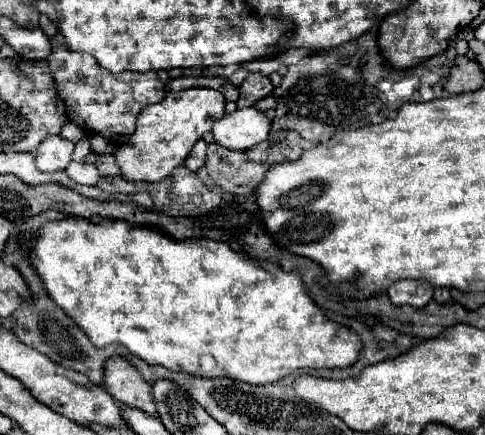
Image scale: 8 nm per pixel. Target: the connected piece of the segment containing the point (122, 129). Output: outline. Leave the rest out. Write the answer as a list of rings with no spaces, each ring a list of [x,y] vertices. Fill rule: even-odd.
[[[60,32],[52,38],[52,46],[54,48],[48,56],[48,66],[56,82],[56,92],[66,104],[66,114],[70,122],[78,124],[86,132],[96,132],[104,136],[108,142],[120,144],[122,140],[126,140],[134,132],[136,118],[142,108],[162,102],[166,96],[164,84],[160,82],[156,72],[146,72],[144,76],[134,75],[133,71],[118,74],[106,72],[92,56],[82,56],[68,50],[68,44]],[[134,77],[144,80],[136,80]]]

